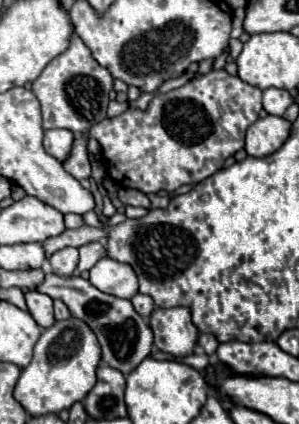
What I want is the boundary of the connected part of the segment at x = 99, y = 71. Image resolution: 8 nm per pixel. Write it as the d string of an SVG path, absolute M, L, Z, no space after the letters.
M74 34L70 40L70 48L56 56L32 82L32 92L42 106L44 128L66 128L80 134L88 132L94 124L106 118L112 80L114 78L110 76L110 72L92 58L86 44Z

